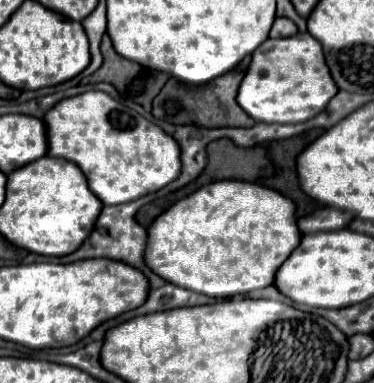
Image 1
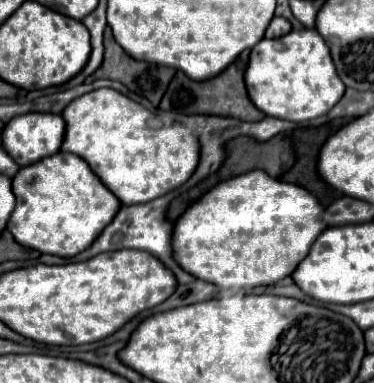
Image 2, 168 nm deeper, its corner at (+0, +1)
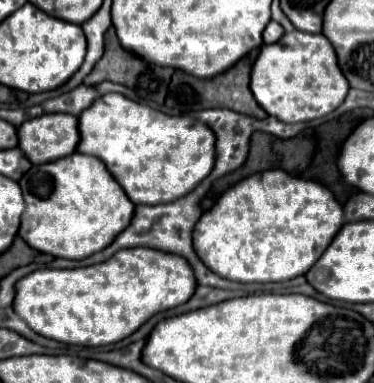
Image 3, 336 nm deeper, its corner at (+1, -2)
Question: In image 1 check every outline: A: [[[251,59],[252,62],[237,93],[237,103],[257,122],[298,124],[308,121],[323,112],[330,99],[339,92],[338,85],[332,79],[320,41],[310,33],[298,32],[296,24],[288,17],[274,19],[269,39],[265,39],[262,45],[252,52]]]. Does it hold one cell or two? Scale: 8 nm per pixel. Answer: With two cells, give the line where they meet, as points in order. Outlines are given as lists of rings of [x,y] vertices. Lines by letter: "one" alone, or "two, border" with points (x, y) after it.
A: two, border (297, 32), (290, 36), (269, 38)

